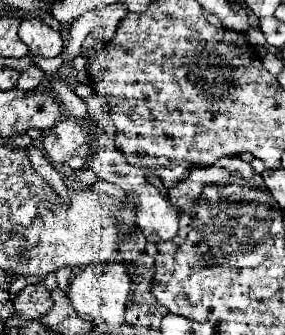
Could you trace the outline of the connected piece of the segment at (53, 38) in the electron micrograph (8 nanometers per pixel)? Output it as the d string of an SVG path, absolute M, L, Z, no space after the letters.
M23 18L19 26L19 38L29 46L29 52L43 58L59 56L63 50L61 34L41 18Z

